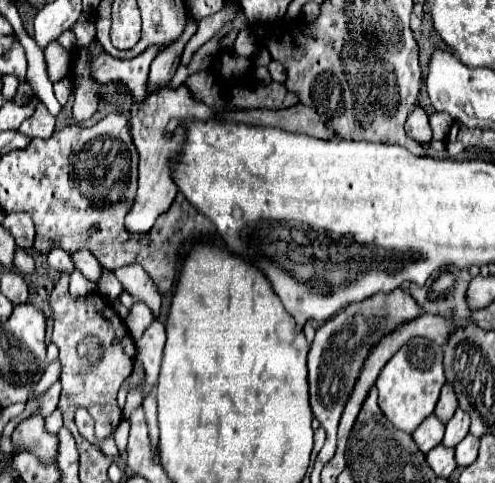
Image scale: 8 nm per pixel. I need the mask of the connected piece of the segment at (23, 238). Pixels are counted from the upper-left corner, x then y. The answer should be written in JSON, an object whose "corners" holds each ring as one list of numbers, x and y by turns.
{"corners":[[15,213,15,215,7,215,3,221,3,227,15,237,15,243,21,249,27,249,33,245,35,239,35,229,33,229,33,221,27,213]]}

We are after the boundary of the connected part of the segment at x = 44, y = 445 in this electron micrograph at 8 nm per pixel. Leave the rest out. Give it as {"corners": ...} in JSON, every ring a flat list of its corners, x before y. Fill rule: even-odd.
{"corners":[[31,415,27,419,23,419,13,435,11,441,17,449,17,453,21,451,29,451,33,453,41,465,51,465,57,459,57,449,59,449,59,437,49,433,45,429,45,419,41,415]]}

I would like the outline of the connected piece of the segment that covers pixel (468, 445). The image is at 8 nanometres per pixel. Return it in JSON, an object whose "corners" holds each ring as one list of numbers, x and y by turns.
{"corners":[[467,435,457,447,455,447,455,461,459,467,467,467,477,459,477,449,479,449,479,439,473,435]]}

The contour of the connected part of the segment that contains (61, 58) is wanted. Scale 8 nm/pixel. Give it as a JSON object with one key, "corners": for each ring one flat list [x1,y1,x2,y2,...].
{"corners":[[57,39,45,47,45,61,51,83,61,81,69,73,69,51,61,47]]}

